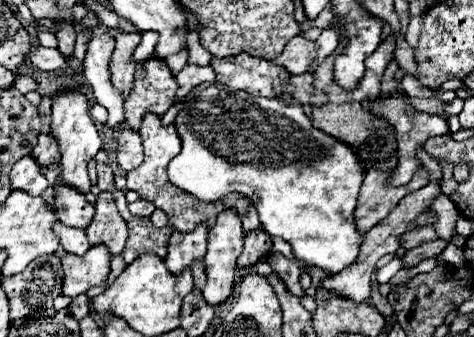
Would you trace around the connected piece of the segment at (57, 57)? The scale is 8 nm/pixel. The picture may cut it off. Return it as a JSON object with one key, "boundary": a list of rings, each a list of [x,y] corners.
{"boundary":[[[35,46],[29,52],[29,60],[41,70],[59,70],[59,68],[67,68],[69,66],[69,58],[65,58],[61,52],[57,52],[57,48]]]}

